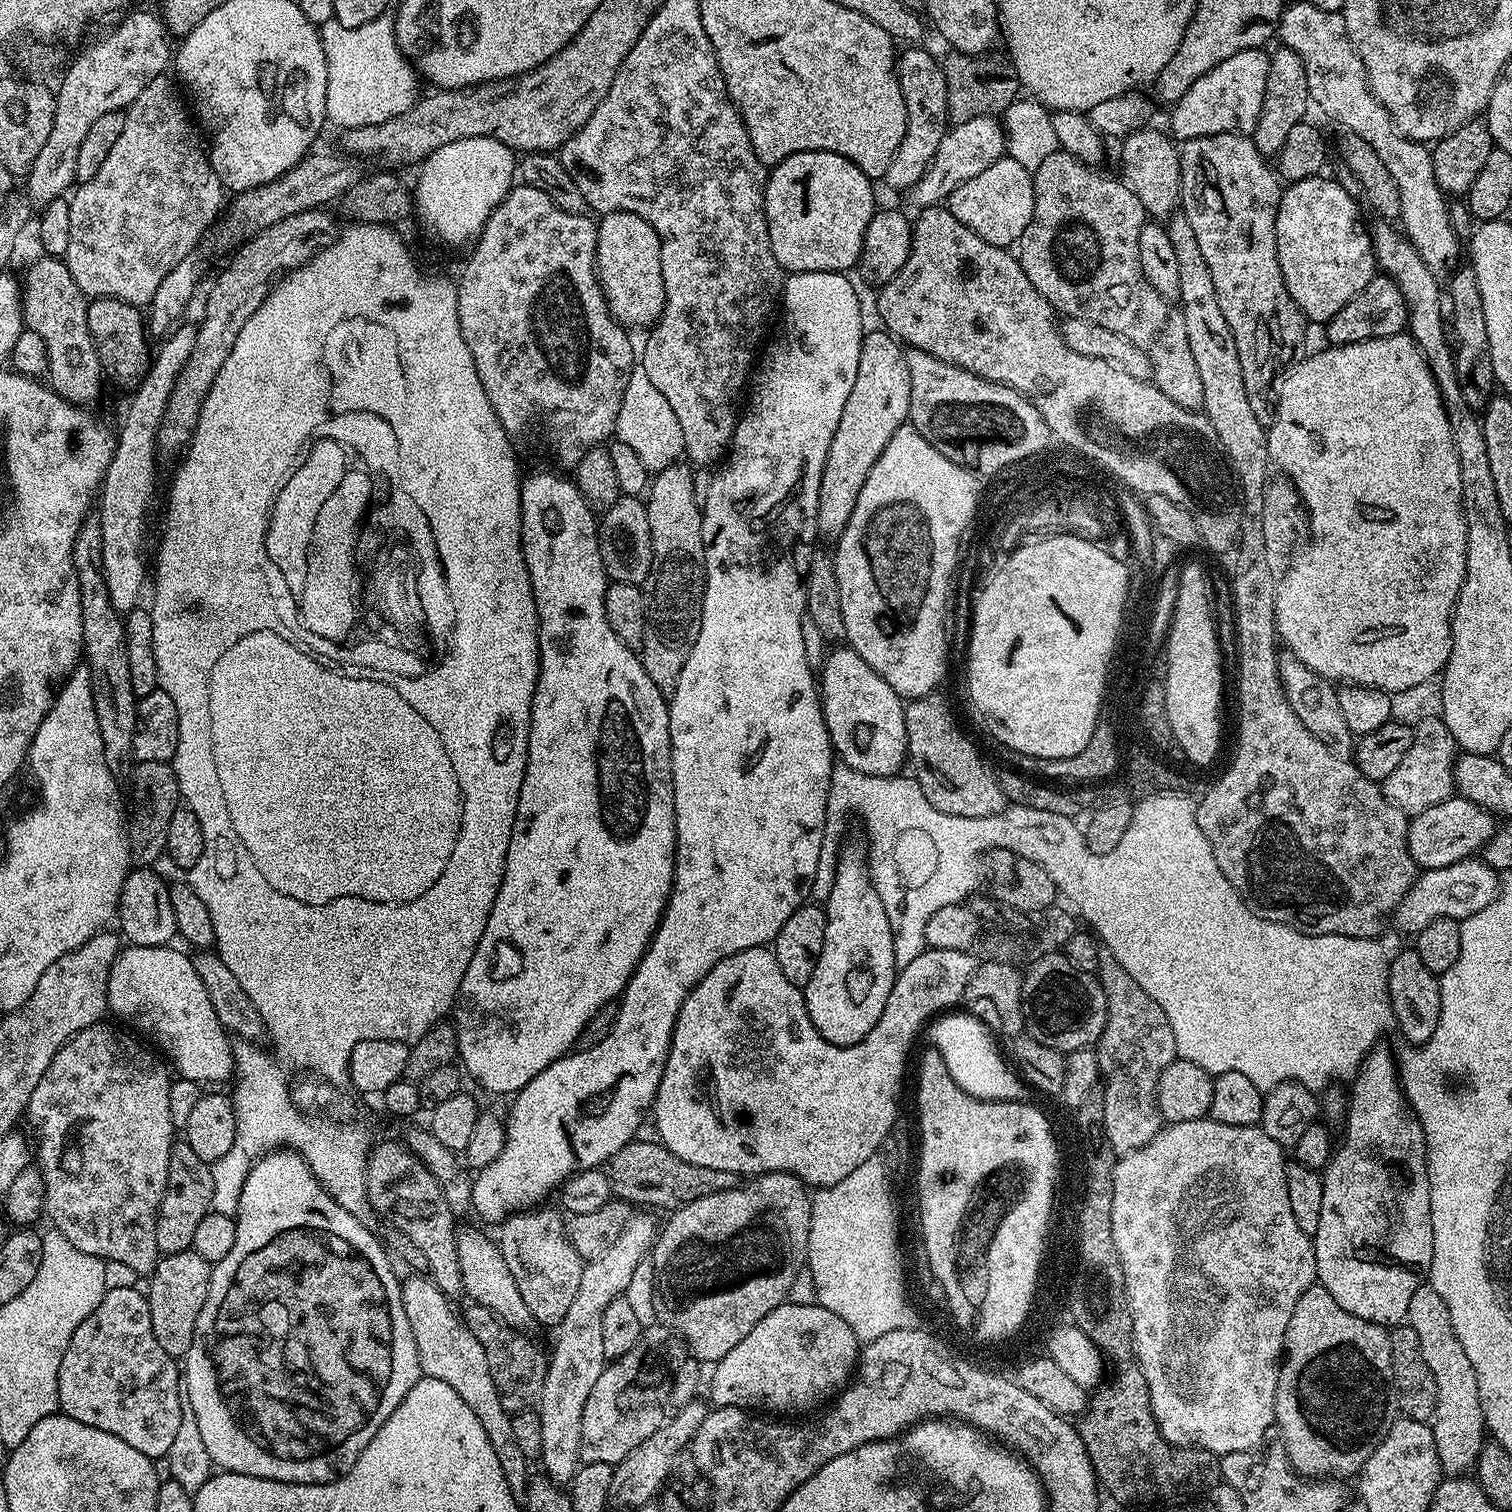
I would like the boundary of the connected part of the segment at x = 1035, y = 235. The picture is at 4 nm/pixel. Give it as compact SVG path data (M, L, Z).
M1063 150L1052 153L1050 158L1034 171L1032 178L1034 198L1036 199L1034 214L1030 218L1030 226L1026 226L1022 238L1018 241L1018 249L1020 248L1018 259L1022 270L1026 270L1026 278L1030 278L1030 282L1034 282L1034 290L1038 290L1038 294L1042 294L1042 298L1046 298L1046 302L1050 302L1061 317L1082 318L1086 322L1106 326L1106 330L1114 330L1114 334L1122 334L1126 338L1130 338L1130 342L1134 342L1134 346L1138 346L1146 354L1146 358L1150 358L1151 383L1155 384L1158 390L1162 390L1162 394L1166 394L1166 398L1170 398L1170 402L1178 402L1178 406L1183 408L1203 409L1202 378L1198 378L1198 365L1194 363L1194 353L1190 351L1190 338L1186 338L1184 315L1180 313L1179 307L1173 301L1162 298L1158 294L1158 290L1154 290L1154 286L1150 286L1150 282L1146 282L1146 274L1142 274L1142 262L1138 262L1138 234L1146 223L1146 213L1142 202L1138 202L1138 194L1134 194L1134 190L1130 190L1119 175L1111 176L1108 172L1099 171L1102 171L1099 167L1085 164L1078 157L1072 157L1070 153Z

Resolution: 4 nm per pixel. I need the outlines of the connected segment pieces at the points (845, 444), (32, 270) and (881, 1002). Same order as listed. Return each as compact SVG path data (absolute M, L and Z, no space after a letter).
M887 330L879 331L869 331L864 337L858 378L854 378L854 386L850 386L850 398L846 398L838 430L834 430L834 438L830 438L826 466L822 470L816 532L829 542L839 540L842 530L846 530L846 522L850 522L850 514L854 514L854 502L858 502L858 490L862 490L866 474L874 470L874 462L878 462L882 450L886 450L886 442L890 442L908 420L910 366L906 366L905 349Z
M39 258L22 276L24 327L46 342L47 383L71 404L92 406L106 385L106 373L100 366L98 350L88 325L88 306L84 292L74 282L67 263L60 258Z
M841 847L832 877L832 888L826 901L826 942L822 942L822 954L818 958L818 966L814 966L810 982L802 988L810 1022L814 1022L818 1034L822 1034L826 1042L843 1048L862 1042L862 1038L866 1038L866 1034L874 1030L878 1018L882 1018L882 1010L886 1010L886 998L890 998L890 990L898 971L894 962L894 938L890 930L890 918L886 918L886 906L882 906L882 898L878 898L878 890L874 890L867 867L868 857L863 847Z

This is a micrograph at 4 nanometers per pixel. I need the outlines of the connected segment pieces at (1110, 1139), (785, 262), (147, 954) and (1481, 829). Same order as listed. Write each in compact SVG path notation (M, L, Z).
M1103 946L1098 950L1098 979L1102 994L1106 994L1106 1026L1094 1045L1102 1081L1104 1139L1107 1147L1121 1157L1146 1146L1160 1133L1162 1117L1156 1105L1156 1083L1162 1070L1177 1059L1176 1043L1166 1010L1126 974L1122 962Z
M799 152L786 157L768 172L768 185L764 187L764 209L770 234L770 250L778 258L785 273L842 272L855 269L860 263L866 226L878 211L876 196L872 193L873 181L869 180L854 162L833 152Z
M176 946L125 947L108 975L108 1012L116 1015L121 1025L153 1036L155 1047L161 1053L168 1052L171 1067L175 1071L177 1068L183 1079L197 1082L233 1079L233 1041L218 1014L214 1014L213 1003L195 970L193 957L179 952Z
M1453 794L1447 800L1422 810L1408 821L1408 853L1414 858L1417 869L1441 868L1459 860L1475 857L1491 836L1496 833L1498 820L1493 813L1467 800L1465 796Z

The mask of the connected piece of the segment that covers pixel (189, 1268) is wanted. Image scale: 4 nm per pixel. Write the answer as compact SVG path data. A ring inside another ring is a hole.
M191 1250L169 1256L161 1255L147 1281L146 1295L154 1338L158 1338L158 1346L162 1346L162 1350L166 1350L166 1354L173 1358L187 1356L190 1342L194 1342L194 1326L198 1322L198 1314L202 1314L202 1302L206 1302L206 1290L211 1281L212 1265Z

